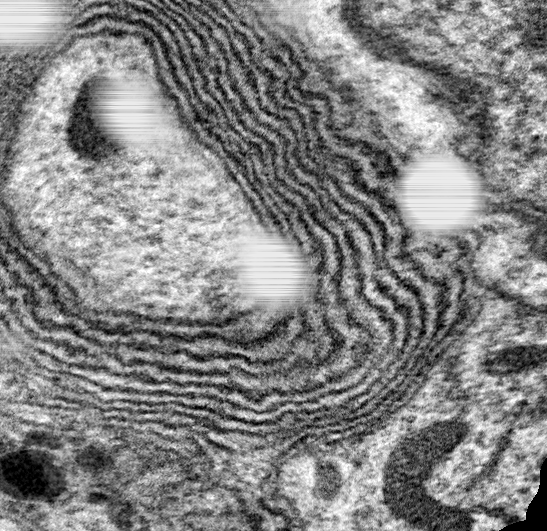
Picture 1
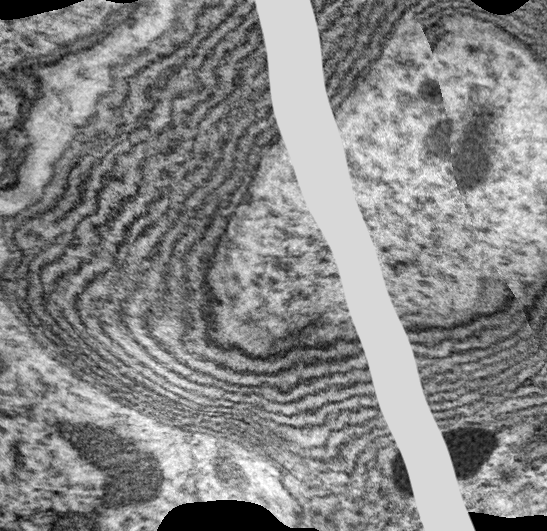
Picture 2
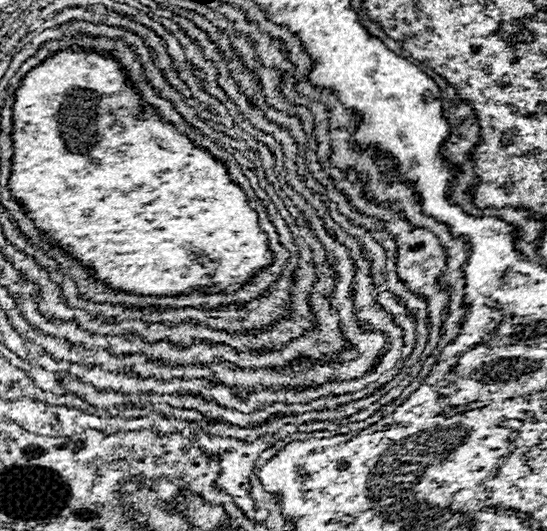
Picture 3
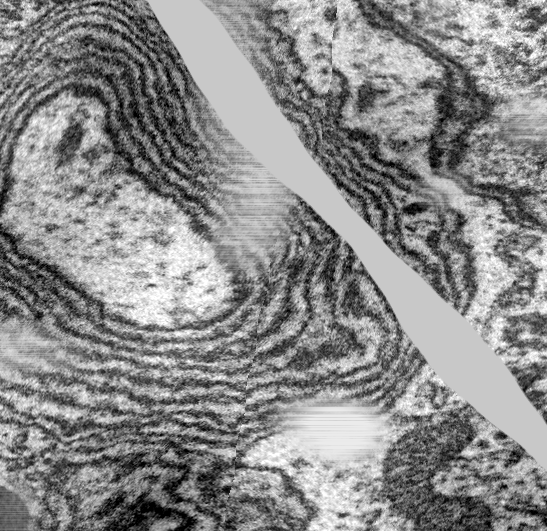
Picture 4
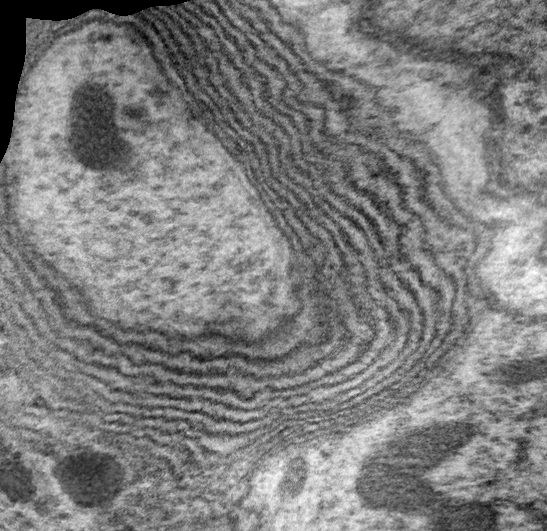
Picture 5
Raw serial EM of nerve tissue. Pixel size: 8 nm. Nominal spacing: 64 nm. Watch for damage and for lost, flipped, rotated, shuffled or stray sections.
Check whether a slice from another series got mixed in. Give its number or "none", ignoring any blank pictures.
none

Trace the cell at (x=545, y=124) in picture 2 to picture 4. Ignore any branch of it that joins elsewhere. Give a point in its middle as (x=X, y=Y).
(x=124, y=249)

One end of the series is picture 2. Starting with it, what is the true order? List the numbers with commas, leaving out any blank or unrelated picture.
2, 5, 1, 3, 4

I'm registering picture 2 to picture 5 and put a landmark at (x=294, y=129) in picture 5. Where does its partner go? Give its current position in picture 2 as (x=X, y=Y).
(x=203, y=123)

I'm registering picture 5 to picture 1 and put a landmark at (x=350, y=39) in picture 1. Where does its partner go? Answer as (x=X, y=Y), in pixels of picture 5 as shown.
(x=355, y=51)

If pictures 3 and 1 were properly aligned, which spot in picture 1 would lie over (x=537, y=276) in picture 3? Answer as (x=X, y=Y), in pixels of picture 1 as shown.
(x=538, y=271)

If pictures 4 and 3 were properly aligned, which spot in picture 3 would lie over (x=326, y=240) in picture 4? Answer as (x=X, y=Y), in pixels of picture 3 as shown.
(x=328, y=261)

